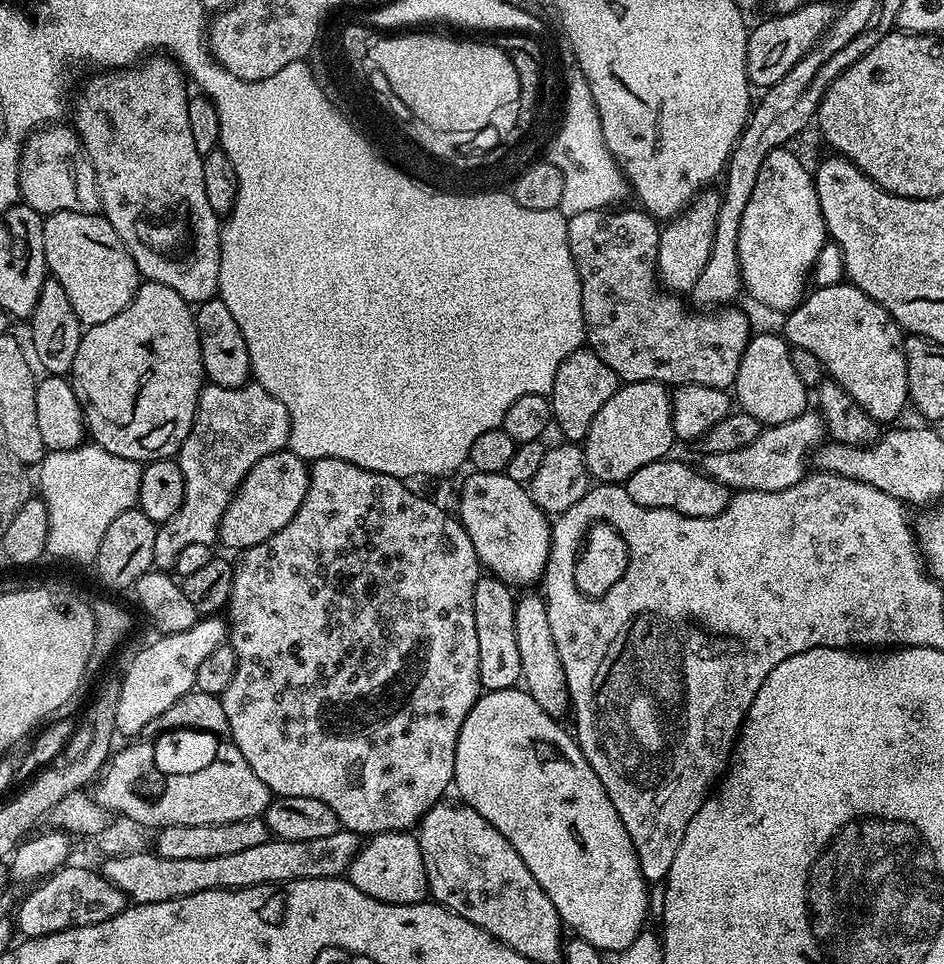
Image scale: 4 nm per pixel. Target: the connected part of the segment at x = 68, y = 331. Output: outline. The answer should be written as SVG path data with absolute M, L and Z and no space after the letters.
M51 278L45 279L44 285L42 286L42 294L38 294L38 302L32 311L30 323L32 323L31 355L34 357L36 364L37 362L40 363L46 371L53 372L56 375L48 376L45 380L42 380L42 378L36 380L35 413L38 417L38 427L42 433L42 441L45 442L48 452L76 448L80 444L85 443L86 440L84 412L80 408L80 403L74 394L71 383L65 377L63 380L60 375L63 372L65 375L72 371L74 354L78 354L78 342L82 335L82 325L78 317L74 314L74 306L70 306L70 298L66 295L66 290L62 290L62 286L57 280Z

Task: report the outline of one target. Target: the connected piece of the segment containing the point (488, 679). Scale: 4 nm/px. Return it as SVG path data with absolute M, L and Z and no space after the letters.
M481 575L474 586L474 630L478 630L478 674L481 689L493 692L515 688L521 683L520 663L518 662L518 637L514 635L514 610L517 597L512 596L513 589L494 575Z

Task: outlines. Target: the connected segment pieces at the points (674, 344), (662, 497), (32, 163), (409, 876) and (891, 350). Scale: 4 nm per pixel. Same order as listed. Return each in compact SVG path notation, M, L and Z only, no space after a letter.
M586 210L582 214L574 214L568 217L568 241L570 242L570 254L574 258L574 266L578 270L578 278L582 286L582 314L584 315L584 334L587 347L591 348L614 374L620 377L621 381L633 384L634 382L658 382L665 386L679 386L681 384L697 384L698 386L714 386L725 390L731 389L736 383L738 366L742 362L742 354L748 346L748 341L754 335L754 328L748 325L748 316L739 312L736 306L728 306L723 310L716 310L713 316L707 316L707 311L693 310L687 303L683 304L681 297L676 294L669 294L662 290L658 283L656 271L656 259L658 258L658 242L660 241L661 225L653 217L643 210L636 212L616 212L620 210Z
M672 459L655 460L650 462L650 466L642 466L642 470L634 470L634 474L630 474L630 478L622 485L630 498L634 498L638 506L665 508L694 518L714 518L722 514L730 499L729 488L710 478L699 467L691 468L680 460Z
M53 122L30 133L24 141L24 149L20 155L18 182L20 183L20 200L28 204L35 212L46 217L55 212L81 212L96 214L101 211L100 191L94 174L94 166L88 160L84 143L71 127L63 128L63 123Z
M411 831L378 832L375 836L367 837L350 862L346 878L358 886L362 894L370 894L370 898L387 904L422 904L430 896L422 850Z
M841 282L834 286L826 286L825 288L816 288L809 291L801 300L797 308L793 308L791 312L783 317L784 329L782 335L788 341L792 348L801 348L802 350L810 350L810 354L815 354L822 362L825 373L831 379L838 382L838 386L842 386L842 390L846 390L846 394L850 394L850 398L854 398L854 402L858 402L858 406L862 406L862 410L866 410L866 414L870 414L870 418L887 422L887 420L896 420L904 412L904 407L909 407L908 399L908 367L906 366L906 354L904 353L905 331L896 323L890 313L883 308L878 302L874 302L874 298L870 298L870 294L866 294L862 290L858 290L858 286L854 286L851 282Z

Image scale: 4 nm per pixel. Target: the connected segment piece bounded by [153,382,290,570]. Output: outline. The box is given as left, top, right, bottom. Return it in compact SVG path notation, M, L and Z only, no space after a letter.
M249 382L231 388L205 383L190 434L186 434L186 442L182 442L178 453L186 494L178 514L158 527L153 565L160 570L172 570L186 546L194 546L194 542L215 545L222 514L226 514L226 506L236 497L246 474L266 454L285 451L289 438L290 414L286 406L261 384Z

